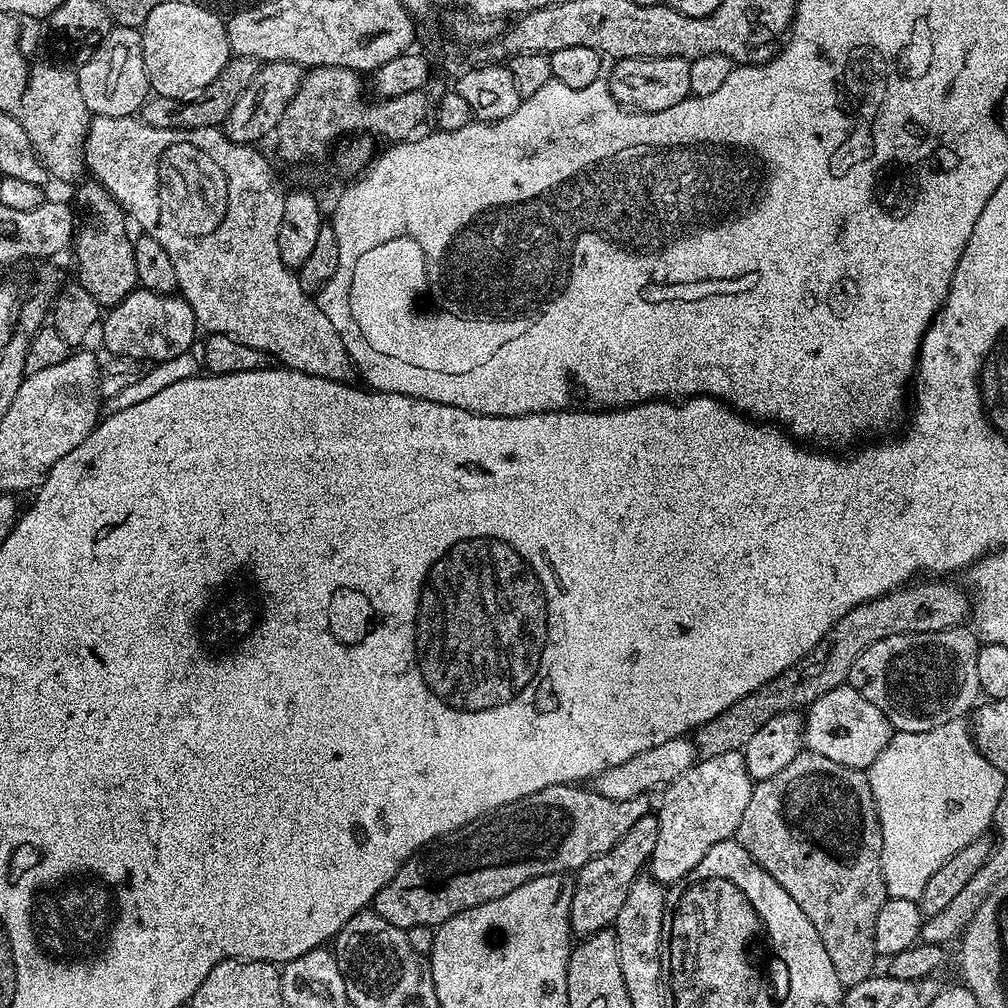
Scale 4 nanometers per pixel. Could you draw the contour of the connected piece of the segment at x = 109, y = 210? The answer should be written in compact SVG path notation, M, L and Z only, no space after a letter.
M95 182L81 183L77 190L75 207L82 217L82 223L77 227L74 237L74 252L76 248L76 272L78 282L102 306L111 306L122 302L122 298L135 292L136 267L134 266L134 240L128 237L126 213L119 200L109 196L103 184Z

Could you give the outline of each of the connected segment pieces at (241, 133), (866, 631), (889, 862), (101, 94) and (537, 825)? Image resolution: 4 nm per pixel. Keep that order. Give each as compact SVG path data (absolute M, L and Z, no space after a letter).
M270 60L257 67L254 78L246 90L242 90L242 98L234 104L234 110L224 119L222 131L234 142L255 145L256 140L264 140L275 133L282 114L286 114L286 106L290 106L290 98L298 94L298 86L304 80L305 69L294 62Z
M916 584L901 586L895 592L887 592L873 600L862 602L850 610L850 614L842 614L832 629L820 639L818 646L810 650L797 664L782 670L770 682L758 686L746 698L738 698L730 710L722 710L718 718L706 722L695 729L694 743L701 757L717 756L727 752L739 752L746 747L758 730L783 712L794 712L807 709L822 694L830 694L830 690L841 687L850 674L850 666L854 666L854 658L866 650L866 646L874 646L874 642L882 642L882 638L890 638L898 634L930 634L951 628L959 628L970 616L970 596L956 584Z
M963 719L934 726L934 730L896 732L882 754L866 769L866 775L882 830L880 865L886 890L891 898L914 901L919 901L930 874L934 874L942 862L954 858L958 850L970 846L970 842L992 828L996 807L1006 791L1006 777L986 762Z
M113 27L112 31L93 47L96 49L89 54L88 61L78 68L78 86L82 86L82 98L92 116L136 116L144 101L148 99L150 89L140 33L140 28Z
M576 784L546 786L419 848L400 867L398 874L394 874L394 878L390 878L390 882L378 890L371 907L379 916L386 918L390 926L405 930L414 926L430 926L435 929L442 922L454 918L454 914L462 914L462 910L482 906L482 902L502 898L510 894L510 890L518 890L518 886L534 878L559 872L575 873L586 866L586 862L598 858L598 854L610 851L620 841L622 834L626 834L626 830L638 822L638 818L649 815L648 800L647 795L615 800L598 794L591 787Z

